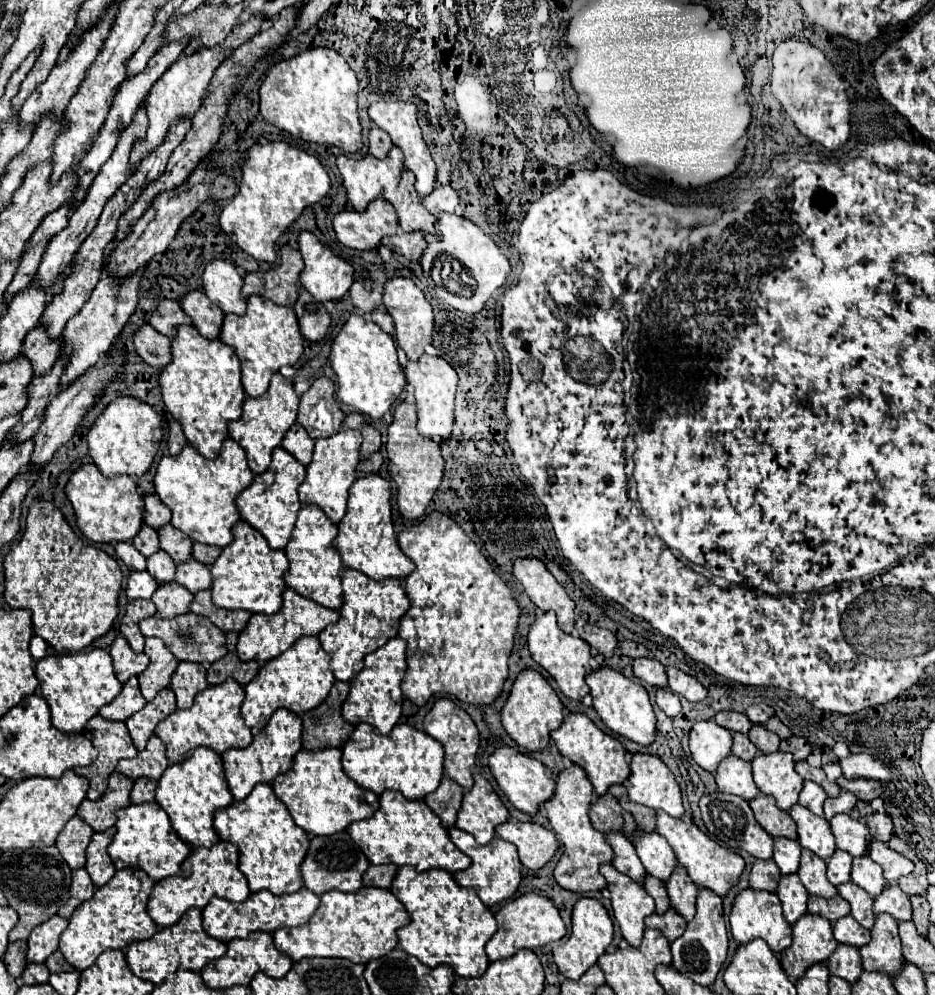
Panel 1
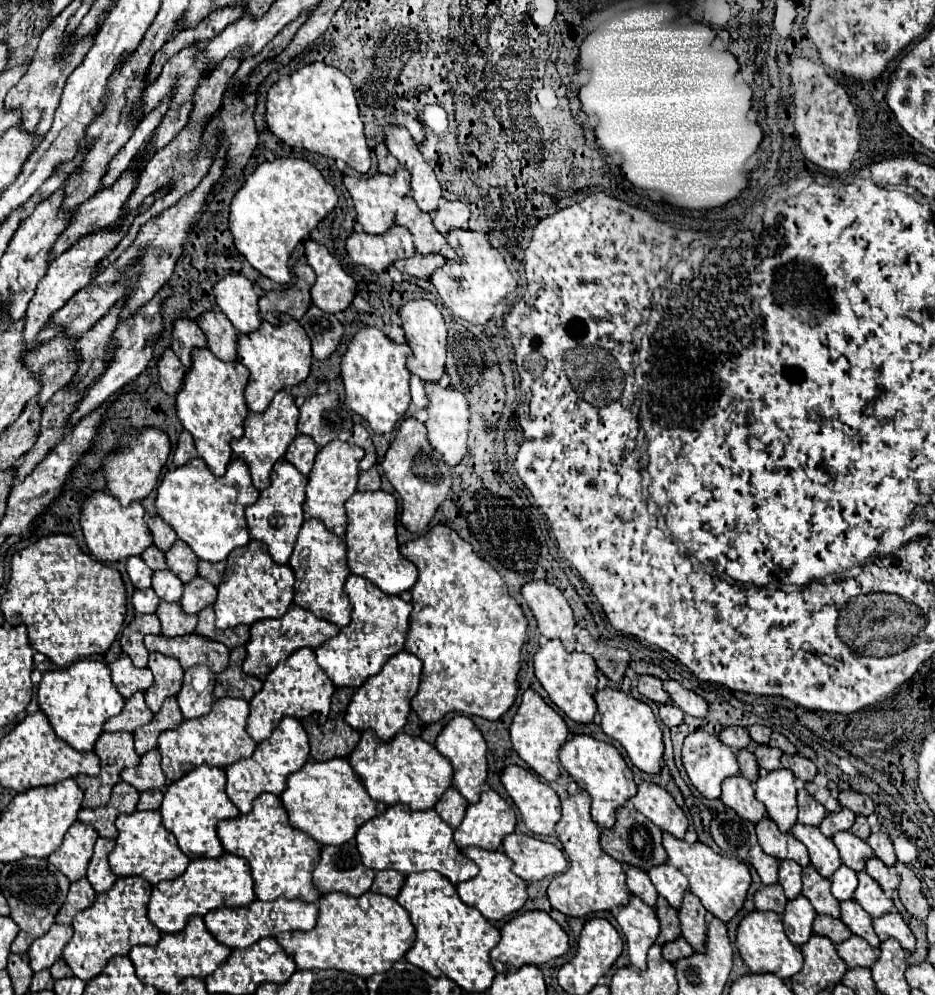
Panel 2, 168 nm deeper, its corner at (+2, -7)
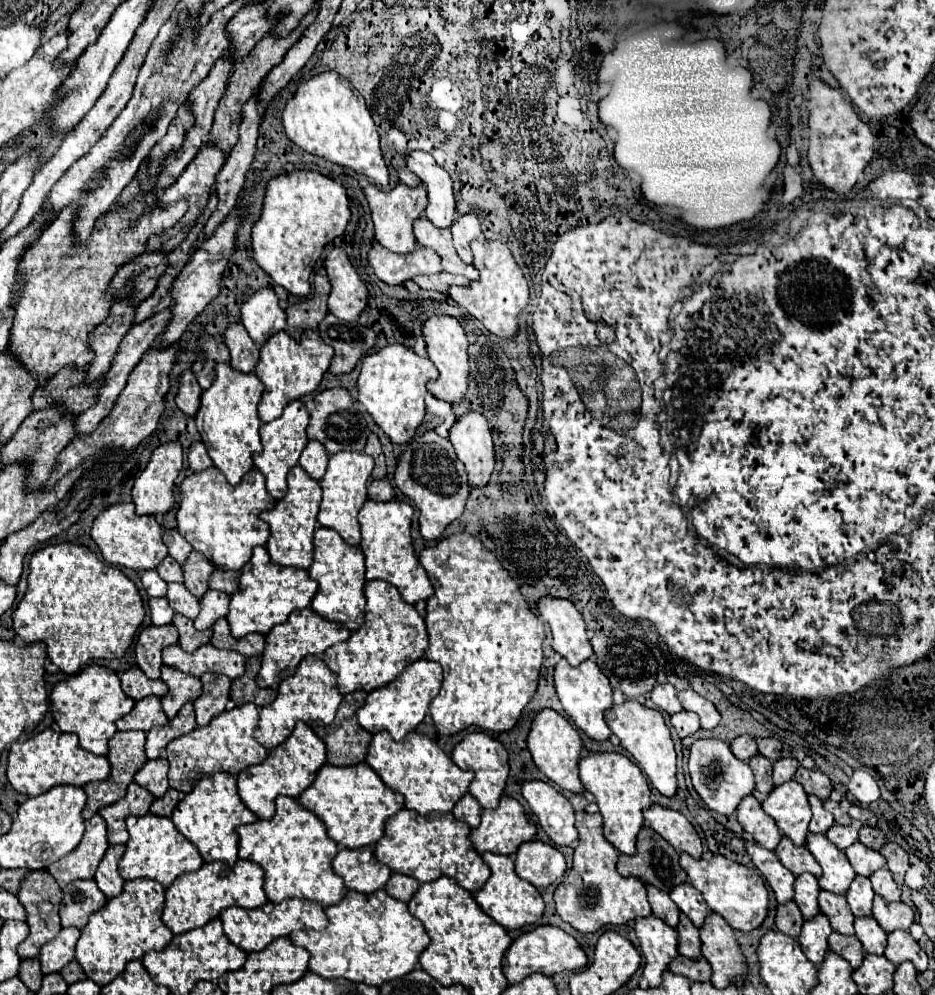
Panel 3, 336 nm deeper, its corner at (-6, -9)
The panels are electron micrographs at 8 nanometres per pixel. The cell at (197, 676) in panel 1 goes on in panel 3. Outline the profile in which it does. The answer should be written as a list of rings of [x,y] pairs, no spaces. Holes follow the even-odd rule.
[[[204,674],[202,680],[202,694],[194,700],[194,710],[196,710],[196,722],[198,726],[206,726],[212,716],[224,712],[224,706],[228,702],[228,690],[230,690],[230,678],[224,676],[216,676],[218,678],[218,686],[210,688],[210,680],[214,678],[214,674]]]

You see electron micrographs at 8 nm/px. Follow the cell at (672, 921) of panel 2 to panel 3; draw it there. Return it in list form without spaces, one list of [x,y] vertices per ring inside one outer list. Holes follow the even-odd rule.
[[[680,914],[676,932],[678,932],[678,952],[688,958],[698,958],[702,942],[700,942],[696,926],[692,926],[692,922],[688,922],[686,914]]]

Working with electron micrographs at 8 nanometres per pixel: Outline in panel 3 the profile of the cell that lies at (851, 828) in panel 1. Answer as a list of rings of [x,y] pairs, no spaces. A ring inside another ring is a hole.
[[[854,842],[850,848],[844,850],[852,868],[856,870],[856,874],[860,876],[870,876],[872,872],[876,872],[878,868],[886,866],[886,858],[872,850],[872,848],[866,848],[862,842]]]

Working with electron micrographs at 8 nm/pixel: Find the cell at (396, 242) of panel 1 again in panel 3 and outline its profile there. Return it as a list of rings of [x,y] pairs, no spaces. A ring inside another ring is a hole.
[[[438,272],[438,274],[420,274],[414,278],[414,282],[420,286],[420,288],[426,288],[426,290],[438,290],[438,292],[448,292],[450,286],[458,284],[458,286],[466,286],[470,280],[466,280],[464,276],[454,276],[454,274],[448,274],[448,272]]]

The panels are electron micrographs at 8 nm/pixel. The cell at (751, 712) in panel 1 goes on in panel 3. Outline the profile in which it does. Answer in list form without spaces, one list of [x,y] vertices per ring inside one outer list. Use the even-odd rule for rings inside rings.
[[[760,738],[760,740],[758,740],[758,750],[760,750],[760,754],[766,756],[766,758],[770,758],[772,762],[774,762],[776,758],[780,758],[780,748],[782,748],[782,744],[780,744],[780,740],[776,740],[776,738]]]

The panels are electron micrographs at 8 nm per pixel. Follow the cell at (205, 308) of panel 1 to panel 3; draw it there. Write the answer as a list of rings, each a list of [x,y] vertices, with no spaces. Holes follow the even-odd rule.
[[[234,322],[224,332],[224,344],[230,350],[230,366],[240,372],[252,372],[258,362],[258,348],[256,342],[248,336],[246,328],[240,322]]]

